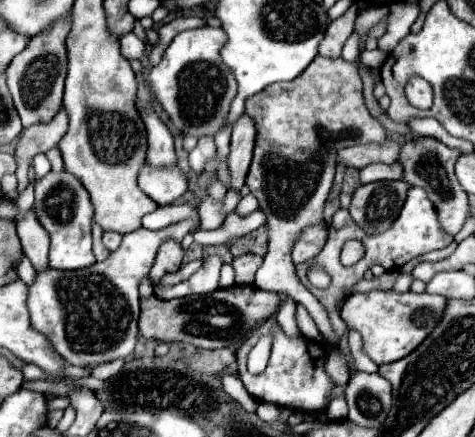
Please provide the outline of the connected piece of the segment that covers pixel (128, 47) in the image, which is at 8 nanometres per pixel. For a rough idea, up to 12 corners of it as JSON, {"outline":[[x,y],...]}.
{"outline":[[136,34],[120,40],[120,50],[126,60],[140,60],[146,44]]}

